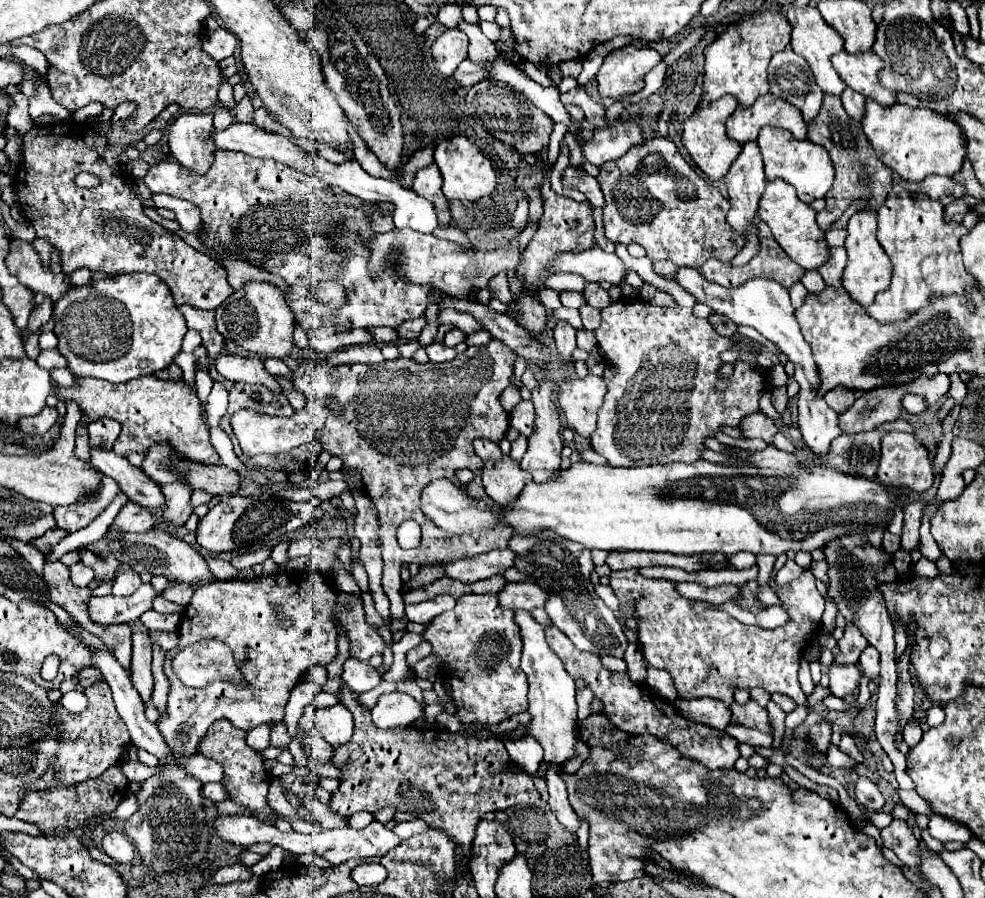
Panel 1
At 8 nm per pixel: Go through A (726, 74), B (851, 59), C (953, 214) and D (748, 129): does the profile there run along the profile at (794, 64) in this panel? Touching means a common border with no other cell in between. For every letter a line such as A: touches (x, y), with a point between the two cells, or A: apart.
A: touches (769, 64)
B: apart
C: apart
D: touches (790, 104)

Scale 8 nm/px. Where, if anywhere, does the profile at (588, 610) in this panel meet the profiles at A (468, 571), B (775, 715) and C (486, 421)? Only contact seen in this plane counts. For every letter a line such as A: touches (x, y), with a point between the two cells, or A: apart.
A: touches (512, 551)
B: apart
C: touches (510, 539)

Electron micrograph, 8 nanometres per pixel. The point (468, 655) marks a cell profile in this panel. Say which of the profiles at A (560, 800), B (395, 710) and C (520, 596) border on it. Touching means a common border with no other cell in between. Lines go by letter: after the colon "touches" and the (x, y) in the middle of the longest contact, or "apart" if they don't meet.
A: touches (520, 657)
B: apart
C: touches (500, 607)

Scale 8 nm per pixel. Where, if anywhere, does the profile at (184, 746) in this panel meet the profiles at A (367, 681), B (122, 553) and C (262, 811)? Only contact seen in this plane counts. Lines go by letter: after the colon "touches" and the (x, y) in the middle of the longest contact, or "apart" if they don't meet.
A: touches (358, 660)
B: touches (204, 584)
C: touches (217, 720)

